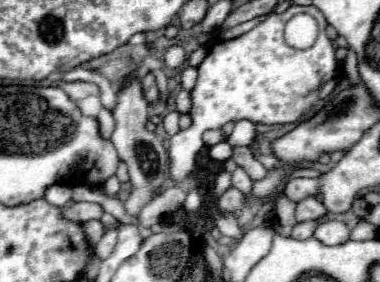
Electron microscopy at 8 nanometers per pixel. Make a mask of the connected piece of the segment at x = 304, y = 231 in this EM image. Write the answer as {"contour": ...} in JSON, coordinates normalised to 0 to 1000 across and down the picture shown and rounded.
{"contour":[[[811,780],[811,787],[784,787],[774,809],[768,809],[768,844],[816,844],[826,830],[826,816],[837,809],[837,780]]]}

